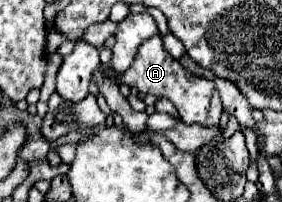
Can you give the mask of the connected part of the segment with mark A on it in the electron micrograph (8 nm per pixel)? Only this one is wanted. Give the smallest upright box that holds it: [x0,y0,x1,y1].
[122,36,222,126]

